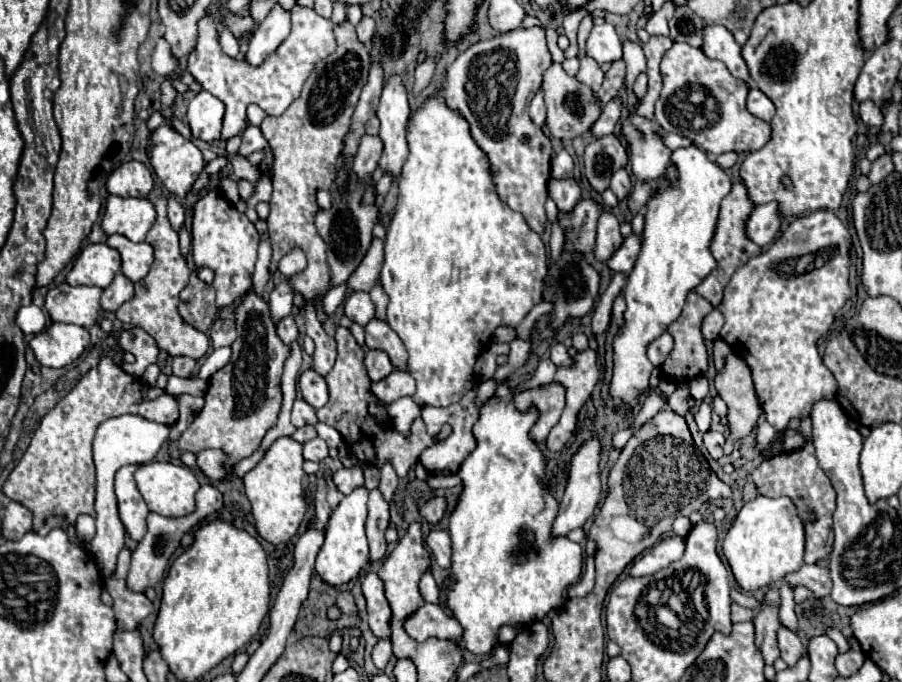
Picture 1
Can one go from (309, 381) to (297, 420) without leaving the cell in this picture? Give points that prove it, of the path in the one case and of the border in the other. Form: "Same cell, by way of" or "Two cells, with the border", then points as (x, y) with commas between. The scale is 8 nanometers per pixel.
Two cells, with the border (299, 394), (302, 396), (303, 399), (305, 399), (307, 403), (309, 403), (309, 405), (312, 405), (316, 410)

